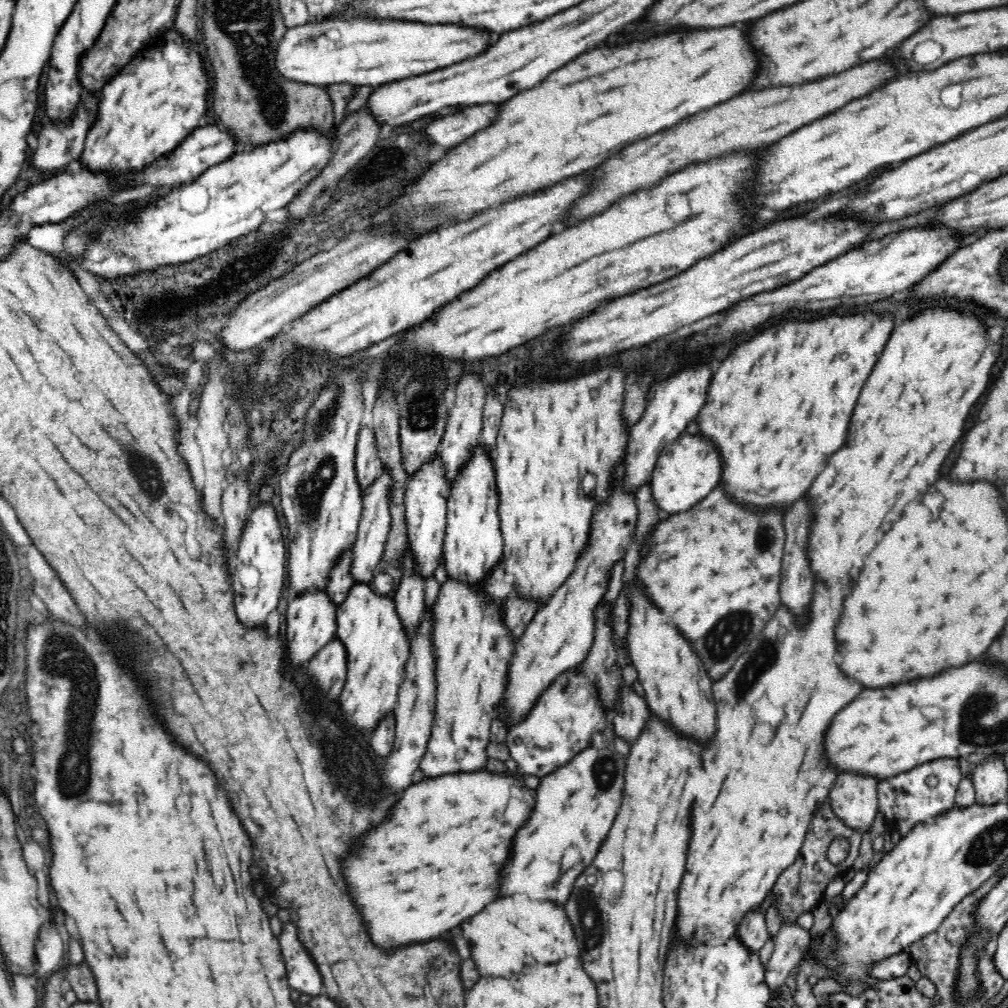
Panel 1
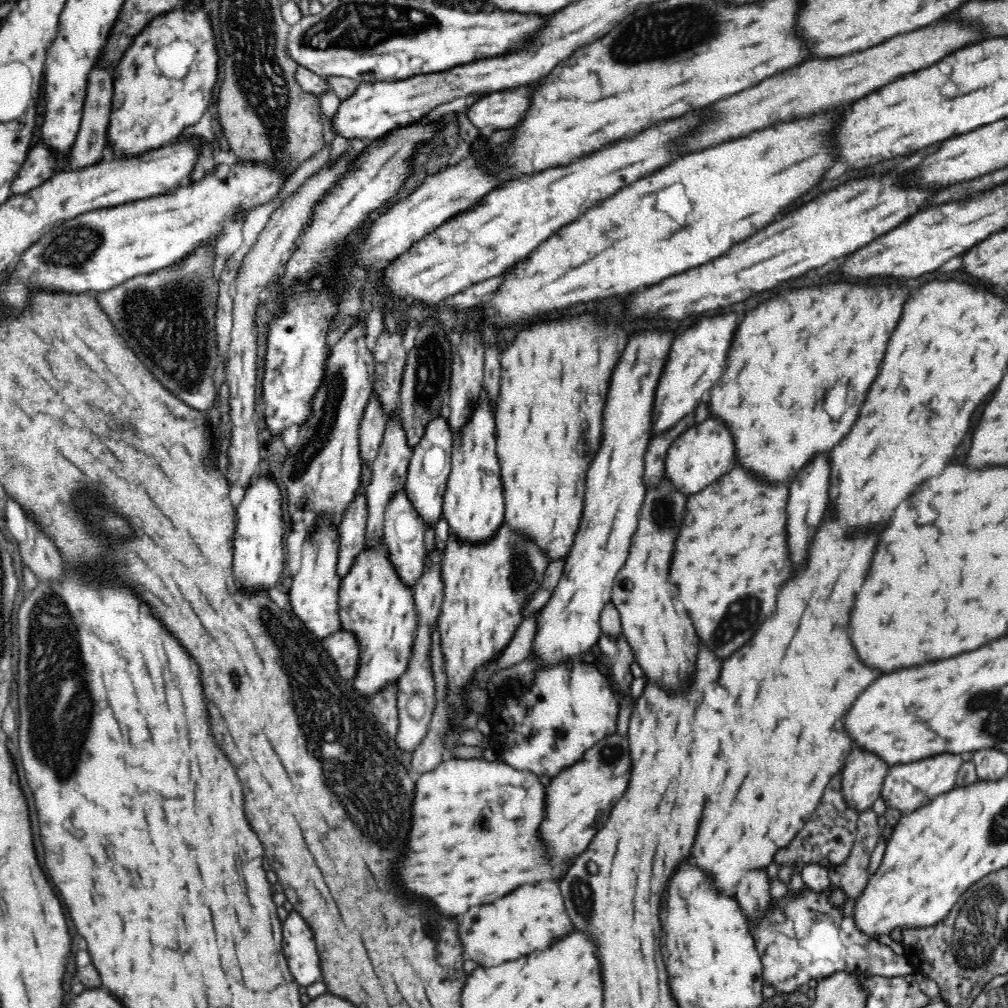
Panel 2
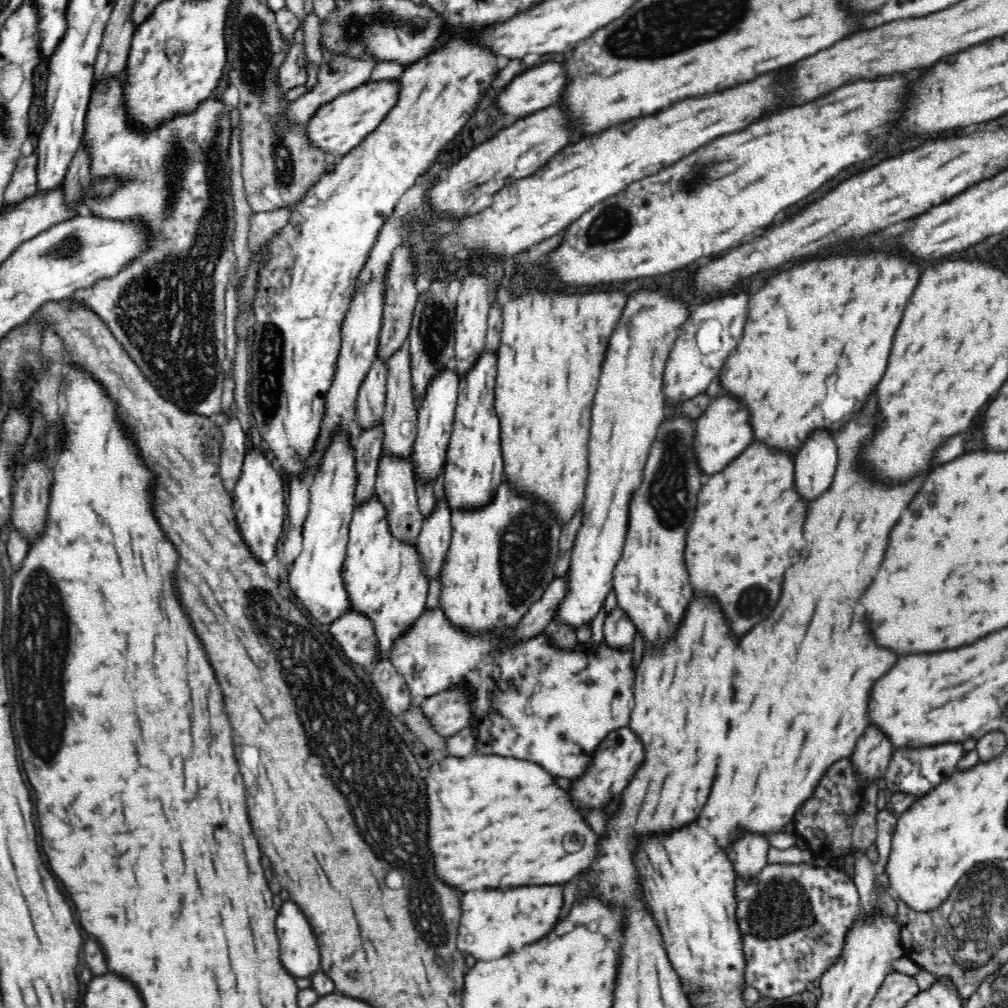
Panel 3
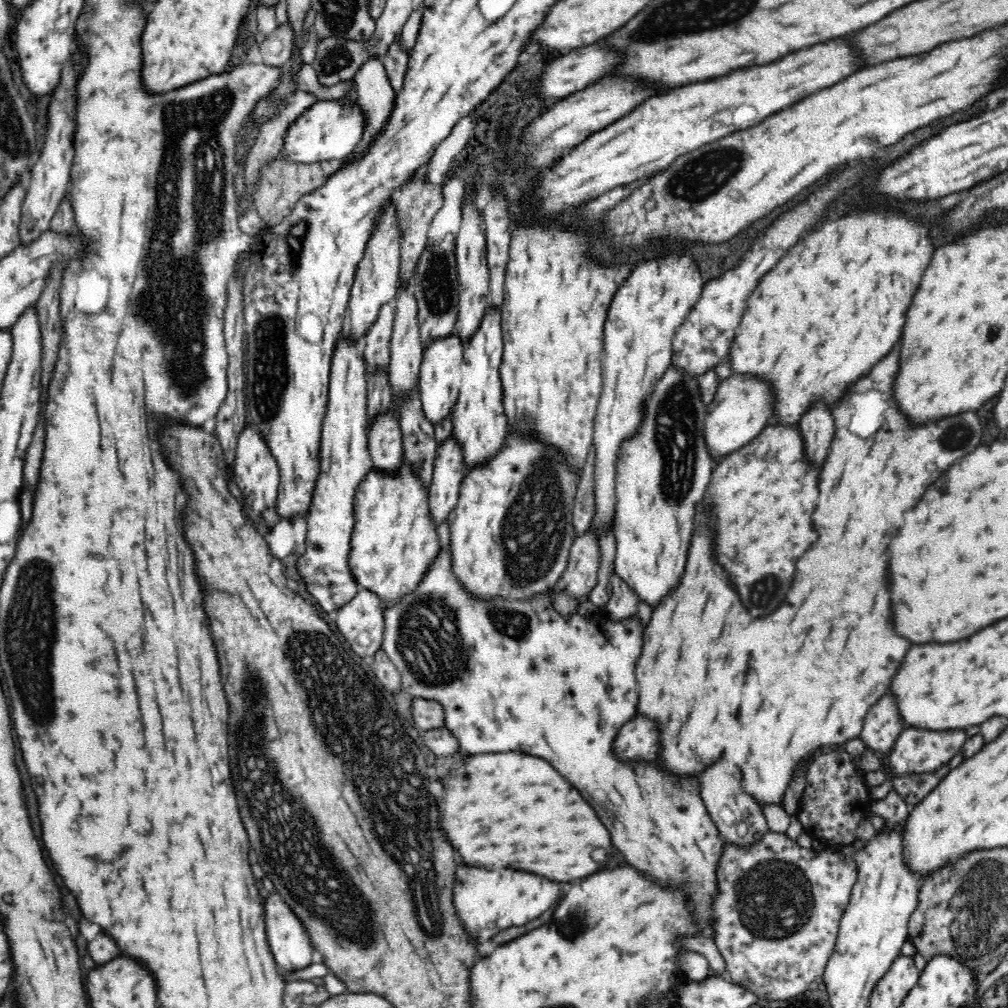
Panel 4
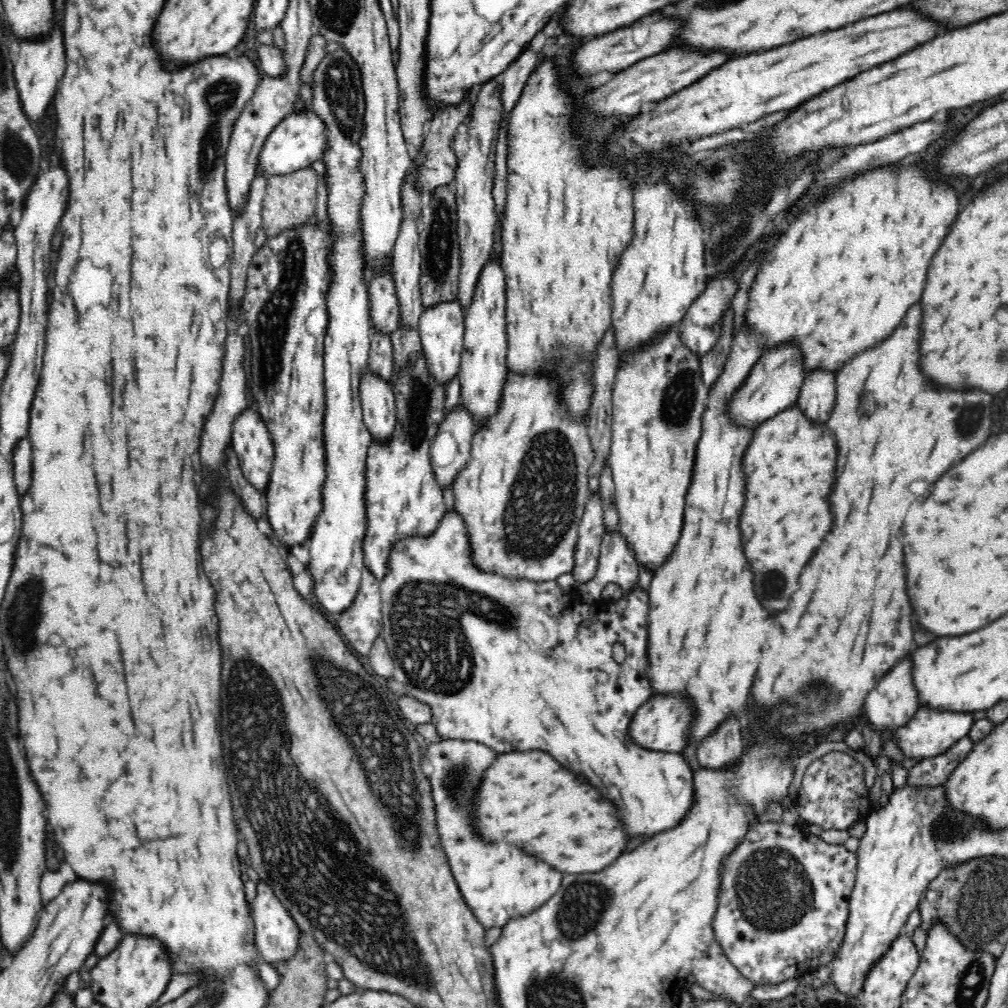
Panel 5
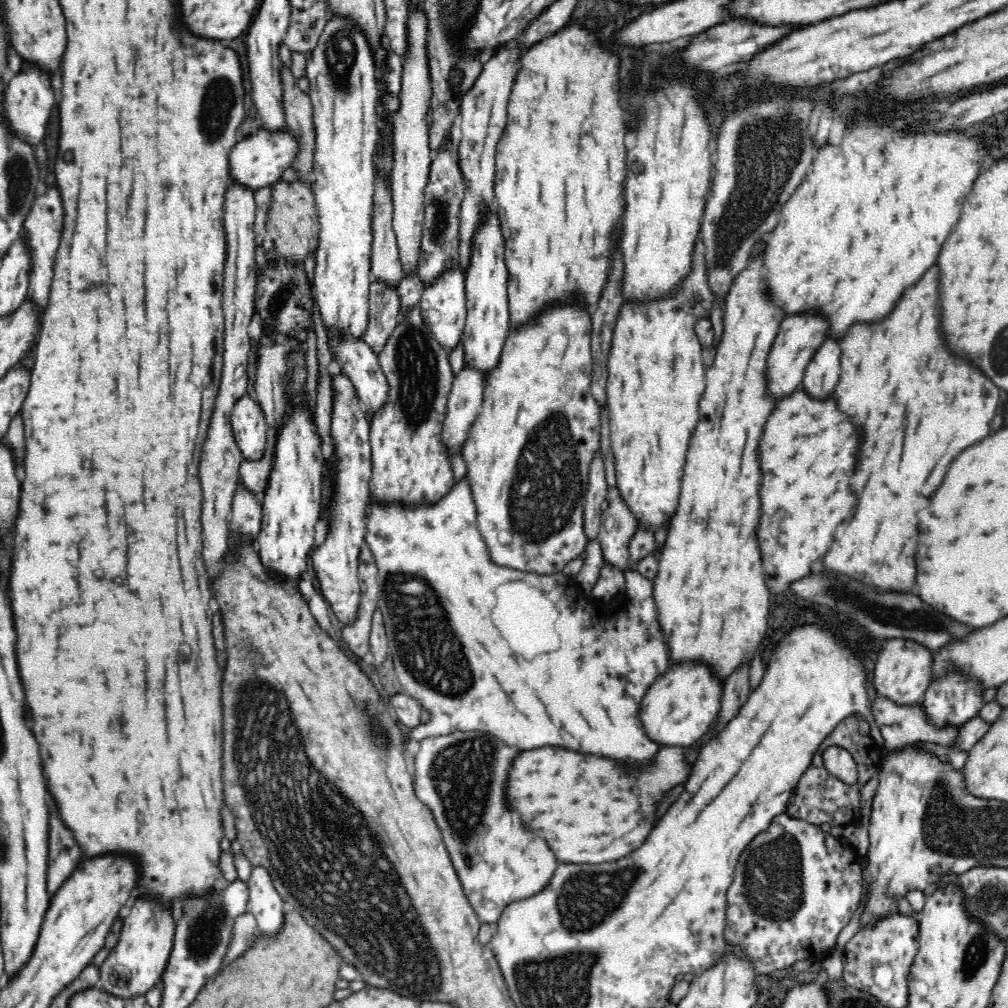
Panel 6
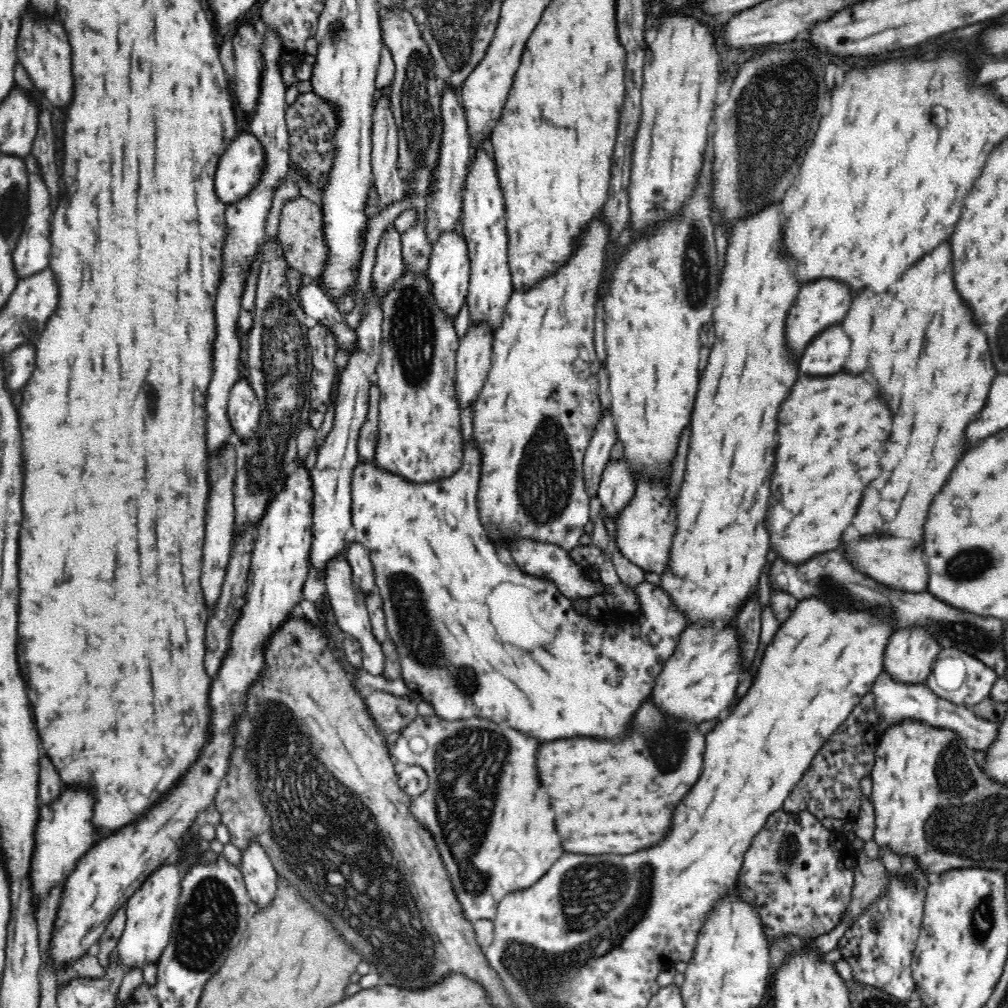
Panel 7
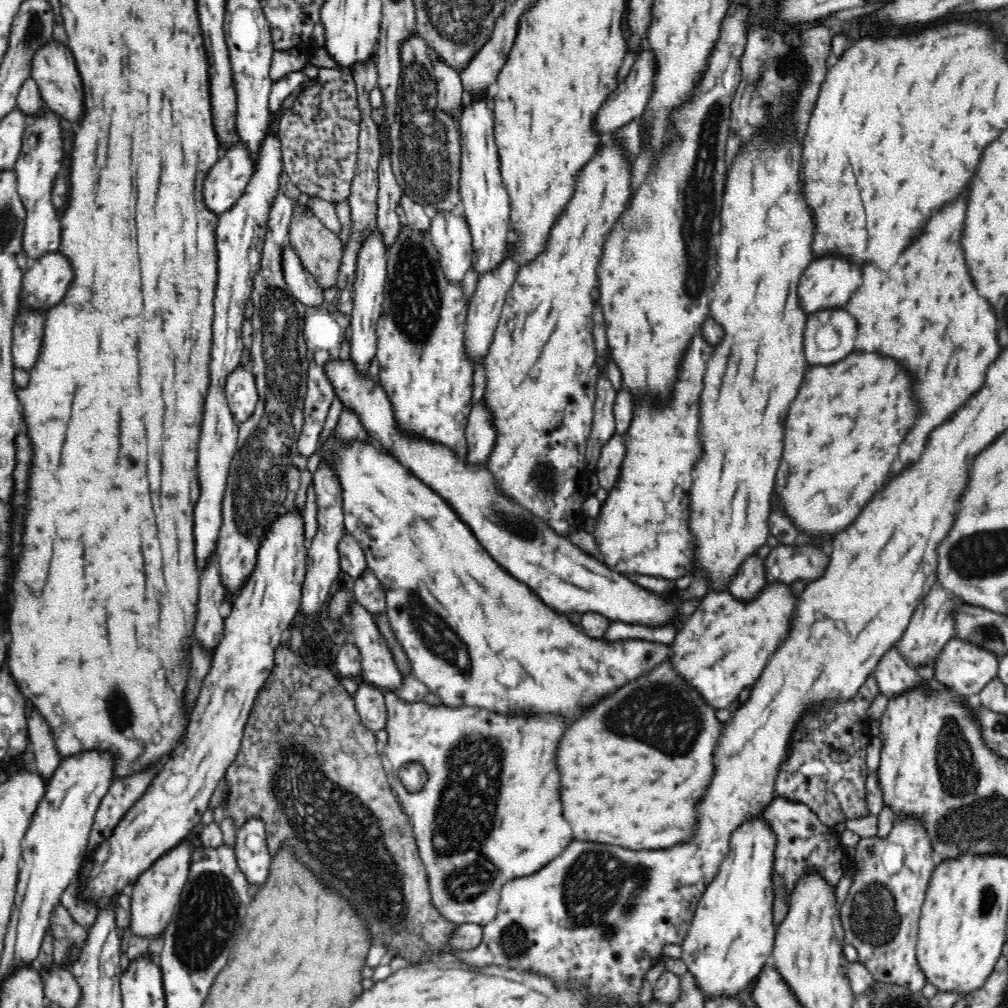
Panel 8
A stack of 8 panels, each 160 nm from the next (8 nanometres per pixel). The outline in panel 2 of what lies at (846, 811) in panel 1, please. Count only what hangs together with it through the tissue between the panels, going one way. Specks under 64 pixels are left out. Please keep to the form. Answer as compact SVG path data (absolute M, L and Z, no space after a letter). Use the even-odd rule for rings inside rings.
M853 747L840 772L842 799L846 801L846 805L858 814L872 809L881 797L888 769L888 765L880 757Z

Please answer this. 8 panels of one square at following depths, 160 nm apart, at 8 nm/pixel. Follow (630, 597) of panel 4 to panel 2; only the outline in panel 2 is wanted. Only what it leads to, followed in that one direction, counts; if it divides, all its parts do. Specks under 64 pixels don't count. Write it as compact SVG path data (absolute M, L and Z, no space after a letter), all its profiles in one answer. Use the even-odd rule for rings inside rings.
M601 635L599 642L600 659L602 666L597 666L606 681L610 683L616 698L627 698L632 704L632 710L636 706L631 696L630 687L634 676L630 673L630 664L634 662L632 647L628 645L626 638L622 635L618 640L610 636Z

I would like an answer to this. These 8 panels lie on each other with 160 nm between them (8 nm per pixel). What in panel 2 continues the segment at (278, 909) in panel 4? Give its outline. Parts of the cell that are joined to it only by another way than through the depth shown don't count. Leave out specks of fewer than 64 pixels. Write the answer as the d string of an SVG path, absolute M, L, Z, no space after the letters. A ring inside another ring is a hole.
M290 912L283 922L283 953L299 986L323 980L314 934L298 912Z

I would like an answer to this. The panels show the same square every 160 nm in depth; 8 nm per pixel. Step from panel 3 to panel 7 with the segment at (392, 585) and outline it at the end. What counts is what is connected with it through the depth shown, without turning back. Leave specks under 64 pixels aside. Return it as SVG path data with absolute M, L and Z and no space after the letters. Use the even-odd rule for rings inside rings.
M404 272L401 279L388 291L381 304L382 350L376 366L380 391L378 414L378 443L373 462L376 467L412 483L427 483L450 478L460 470L464 443L460 433L460 407L456 401L454 376L458 335L453 322L440 311L430 291L427 275L414 277Z

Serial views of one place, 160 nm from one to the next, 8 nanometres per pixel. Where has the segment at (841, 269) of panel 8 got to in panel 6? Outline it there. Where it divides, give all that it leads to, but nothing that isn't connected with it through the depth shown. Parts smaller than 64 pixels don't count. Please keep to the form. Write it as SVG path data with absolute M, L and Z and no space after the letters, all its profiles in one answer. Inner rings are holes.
M804 314L804 316L782 318L780 332L776 335L774 344L768 352L768 358L766 358L766 393L770 397L782 400L801 387L808 364L826 338L826 330L828 330L828 322L824 316Z

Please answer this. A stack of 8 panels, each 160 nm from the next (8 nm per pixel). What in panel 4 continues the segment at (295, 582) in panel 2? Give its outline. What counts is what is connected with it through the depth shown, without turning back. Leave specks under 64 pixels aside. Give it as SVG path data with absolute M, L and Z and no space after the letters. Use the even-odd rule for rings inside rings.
M345 329L332 357L327 413L321 430L320 474L305 516L305 552L296 561L296 569L306 591L318 601L318 608L331 616L350 604L360 591L348 569L348 558L354 528L355 494L358 485L372 471L369 430L366 428L366 363L359 345L352 345L347 334Z

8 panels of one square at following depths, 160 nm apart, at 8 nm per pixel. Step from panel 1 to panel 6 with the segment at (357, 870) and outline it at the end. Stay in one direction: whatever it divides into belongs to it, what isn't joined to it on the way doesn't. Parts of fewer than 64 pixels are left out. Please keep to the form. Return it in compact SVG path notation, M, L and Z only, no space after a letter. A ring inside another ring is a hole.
M552 746L526 750L512 760L508 770L508 806L520 814L520 820L540 834L550 850L556 854L558 862L572 864L600 864L620 860L636 850L650 834L654 824L654 812L662 798L680 782L686 782L693 767L684 758L684 747L660 746L659 753L654 758L654 764L644 770L628 772L618 768L614 762L596 758L596 756L578 756L576 752L556 750ZM586 772L586 786L580 786L578 780Z

